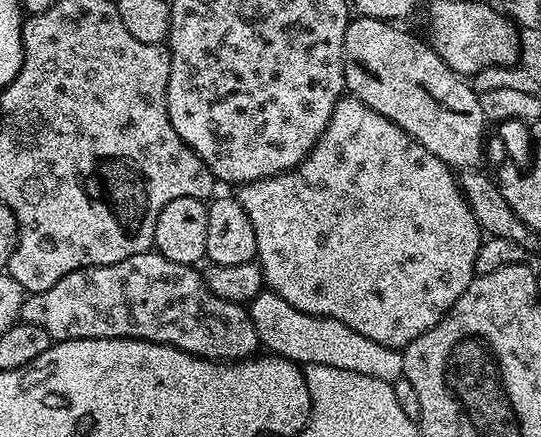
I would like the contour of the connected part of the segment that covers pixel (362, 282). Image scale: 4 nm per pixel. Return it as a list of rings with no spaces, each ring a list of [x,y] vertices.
[[[344,96],[338,101],[328,128],[320,136],[310,155],[296,169],[285,170],[283,174],[261,178],[255,182],[243,182],[237,190],[238,203],[242,205],[244,212],[248,212],[248,220],[252,220],[252,229],[256,231],[256,260],[262,265],[262,280],[268,290],[278,294],[300,312],[338,320],[376,344],[401,351],[412,344],[416,336],[424,336],[424,332],[435,326],[449,312],[452,304],[456,304],[456,300],[464,296],[464,288],[468,288],[468,284],[476,276],[476,252],[480,252],[482,247],[484,231],[478,225],[455,171],[444,160],[432,156],[432,152],[428,152],[424,144],[404,132],[404,128],[380,116],[380,112],[372,112],[372,108],[368,108],[359,98]]]

